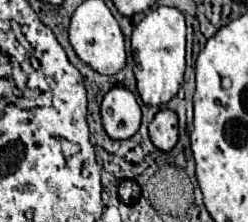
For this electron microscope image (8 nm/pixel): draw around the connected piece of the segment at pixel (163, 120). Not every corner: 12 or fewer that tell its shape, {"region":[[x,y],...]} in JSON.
{"region":[[160,110],[148,130],[152,144],[162,152],[178,142],[178,118]]}

